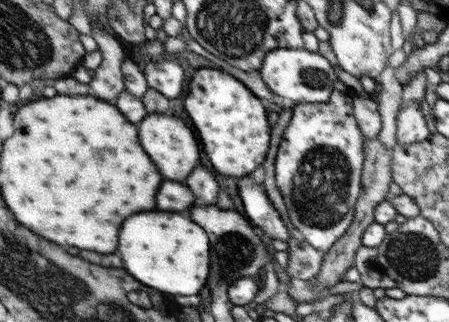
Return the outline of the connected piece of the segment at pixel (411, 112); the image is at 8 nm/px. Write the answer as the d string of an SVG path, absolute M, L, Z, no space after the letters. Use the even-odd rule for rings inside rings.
M420 100L404 104L397 112L396 124L396 145L409 146L425 140L430 132L426 128L423 114L419 109Z

